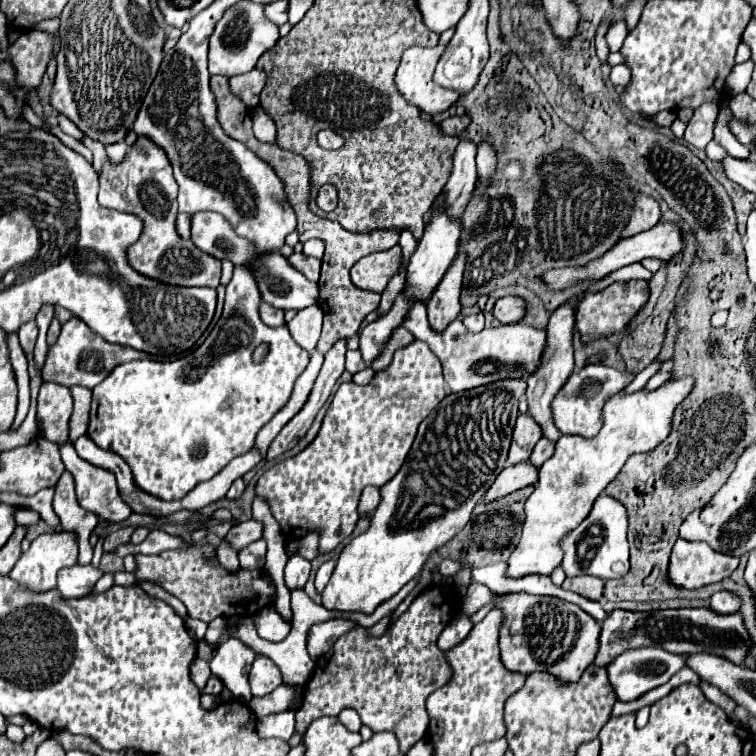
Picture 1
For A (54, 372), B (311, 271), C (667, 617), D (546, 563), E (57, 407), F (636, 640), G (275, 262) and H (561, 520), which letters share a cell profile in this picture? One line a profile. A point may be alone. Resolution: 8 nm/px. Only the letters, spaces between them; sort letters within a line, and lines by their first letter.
A
B
C F
D H
E
G

